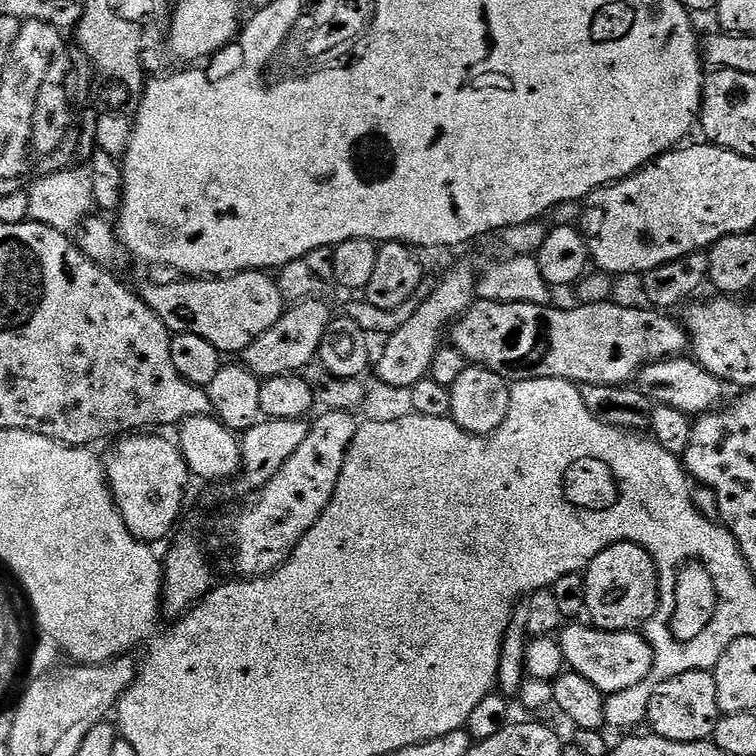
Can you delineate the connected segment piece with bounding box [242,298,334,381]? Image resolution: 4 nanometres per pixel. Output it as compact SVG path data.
M321 298L293 303L274 327L246 346L242 354L244 367L259 376L261 381L303 373L304 368L319 357L322 334L326 334L328 324L334 318L334 312L328 309L326 301Z

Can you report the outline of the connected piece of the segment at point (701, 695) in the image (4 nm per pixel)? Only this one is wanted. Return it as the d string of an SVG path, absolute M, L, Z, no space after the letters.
M711 671L687 672L678 674L669 680L661 680L652 689L652 697L648 703L647 727L655 735L693 744L699 740L708 740L713 730L718 726L721 718L721 710L718 706L718 690L716 678Z

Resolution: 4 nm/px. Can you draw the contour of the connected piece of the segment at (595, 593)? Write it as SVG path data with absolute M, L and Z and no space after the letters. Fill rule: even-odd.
M615 544L588 563L583 573L586 616L604 632L631 632L647 625L660 607L660 575L654 558L637 544Z

